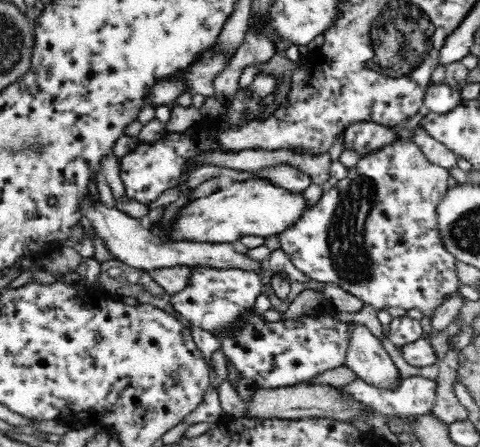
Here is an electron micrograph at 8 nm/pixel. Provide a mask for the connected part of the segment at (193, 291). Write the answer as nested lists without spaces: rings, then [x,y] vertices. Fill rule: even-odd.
[[[190,266],[188,284],[180,292],[170,296],[170,305],[174,312],[194,326],[200,326],[211,333],[220,333],[230,322],[245,315],[263,291],[260,276],[251,270]]]

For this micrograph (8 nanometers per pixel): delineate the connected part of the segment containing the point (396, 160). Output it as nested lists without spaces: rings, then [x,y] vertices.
[[[399,138],[392,144],[385,145],[384,148],[377,149],[376,152],[362,157],[354,167],[348,168],[347,175],[342,180],[338,180],[333,187],[328,186],[321,194],[318,202],[305,213],[302,213],[302,222],[298,222],[298,226],[294,226],[294,230],[288,230],[286,234],[282,234],[282,238],[280,238],[281,250],[304,275],[306,274],[314,280],[320,280],[320,282],[338,284],[340,288],[348,290],[350,294],[354,294],[362,302],[372,304],[377,311],[390,308],[390,306],[402,306],[406,310],[418,308],[421,310],[422,316],[427,316],[431,320],[434,310],[445,301],[444,296],[456,293],[456,286],[459,283],[458,276],[456,276],[456,266],[454,266],[457,260],[442,245],[440,228],[437,227],[437,205],[440,204],[440,200],[445,196],[446,190],[449,189],[446,183],[448,176],[448,169],[430,162],[430,159],[417,144]]]

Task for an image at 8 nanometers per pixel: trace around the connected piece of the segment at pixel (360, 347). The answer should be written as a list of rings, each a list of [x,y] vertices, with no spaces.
[[[353,323],[345,364],[358,375],[358,379],[379,389],[395,391],[404,380],[378,338],[358,323]]]

